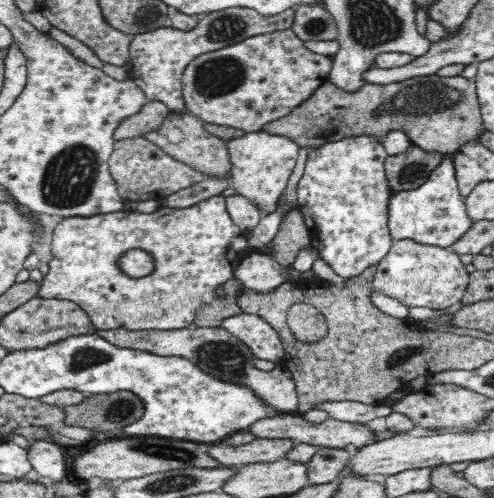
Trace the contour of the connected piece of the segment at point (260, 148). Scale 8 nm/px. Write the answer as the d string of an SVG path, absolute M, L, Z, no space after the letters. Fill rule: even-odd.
M264 130L245 133L242 138L227 142L227 146L231 155L233 176L230 180L230 192L249 198L262 215L276 212L288 178L298 164L301 147L290 137L273 135Z

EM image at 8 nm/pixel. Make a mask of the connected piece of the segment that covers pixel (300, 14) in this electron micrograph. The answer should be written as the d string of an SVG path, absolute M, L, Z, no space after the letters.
M302 5L295 8L291 30L305 44L309 41L334 41L337 27L333 17L322 5Z

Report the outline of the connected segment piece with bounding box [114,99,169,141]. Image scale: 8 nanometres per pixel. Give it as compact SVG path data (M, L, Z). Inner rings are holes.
M149 99L135 115L127 116L118 123L114 140L140 137L145 132L155 131L155 128L160 126L161 120L164 120L168 113L166 103Z

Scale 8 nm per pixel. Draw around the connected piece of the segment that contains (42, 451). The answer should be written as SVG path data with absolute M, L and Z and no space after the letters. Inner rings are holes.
M31 440L33 447L28 452L28 460L33 469L50 480L59 482L68 478L68 464L64 460L64 451L61 445L42 440Z

